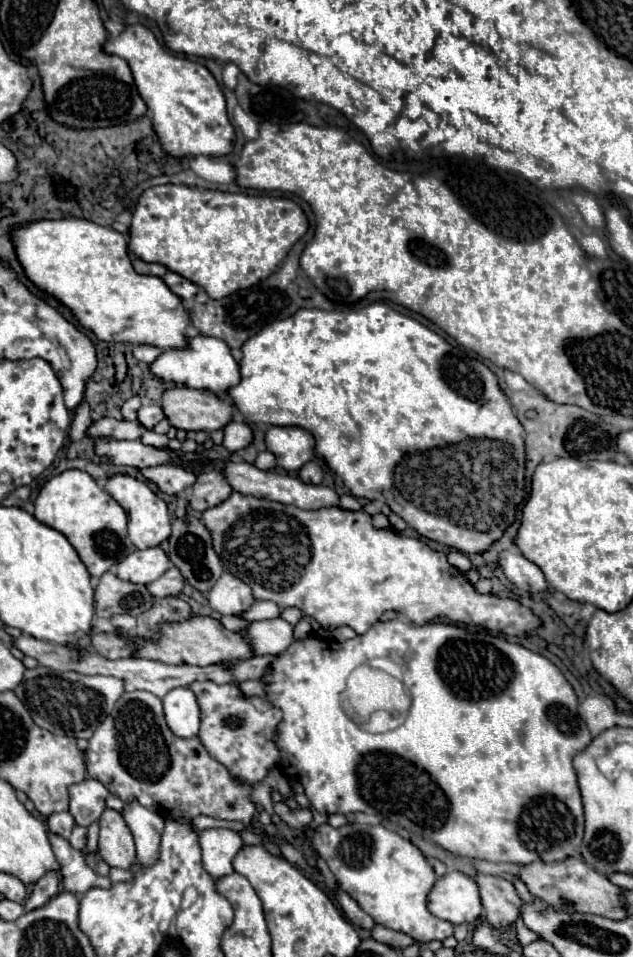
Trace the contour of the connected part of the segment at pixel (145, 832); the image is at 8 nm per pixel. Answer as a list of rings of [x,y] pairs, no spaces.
[[[129,800],[123,806],[123,818],[135,838],[135,848],[137,848],[137,860],[143,866],[151,866],[157,860],[159,854],[159,840],[163,832],[163,818],[149,810],[143,808],[137,800]]]

